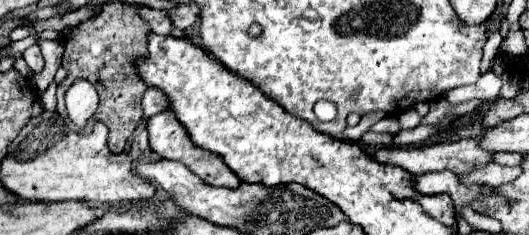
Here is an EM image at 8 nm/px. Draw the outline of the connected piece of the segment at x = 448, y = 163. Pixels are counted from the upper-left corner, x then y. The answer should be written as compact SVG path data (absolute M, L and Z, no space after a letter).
M465 138L457 140L451 144L435 144L435 146L425 146L425 148L379 148L377 152L371 154L371 158L379 164L393 164L403 168L405 172L411 172L413 176L433 172L433 170L453 170L453 172L467 172L467 168L483 166L491 162L491 154L483 152L477 146L477 140Z

